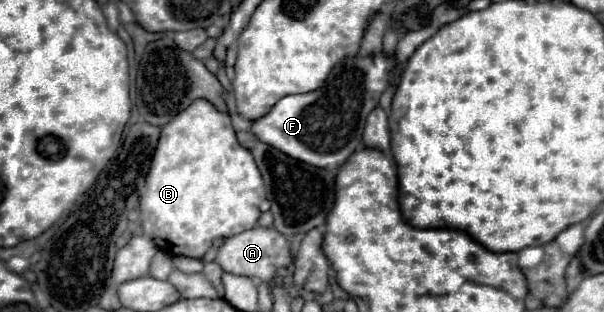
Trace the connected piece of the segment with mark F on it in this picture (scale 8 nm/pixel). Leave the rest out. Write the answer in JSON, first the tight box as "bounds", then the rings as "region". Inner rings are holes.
{"bounds":[251,53,395,171],"region":[[[383,53],[371,57],[349,57],[331,71],[321,89],[279,99],[267,115],[253,121],[251,133],[259,141],[291,155],[293,159],[333,171],[361,147],[365,119],[379,105],[379,97],[387,89],[393,65],[395,57],[385,57]]]}

